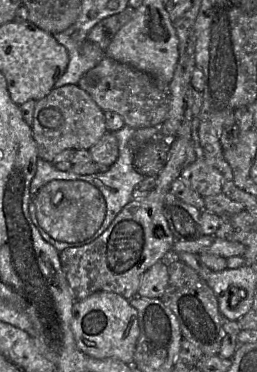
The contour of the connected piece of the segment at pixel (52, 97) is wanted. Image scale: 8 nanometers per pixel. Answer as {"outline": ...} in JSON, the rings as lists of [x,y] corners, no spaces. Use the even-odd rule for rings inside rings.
{"outline":[[[77,85],[53,88],[35,103],[31,123],[38,158],[52,162],[63,150],[89,150],[107,132],[104,112],[93,99]]]}

